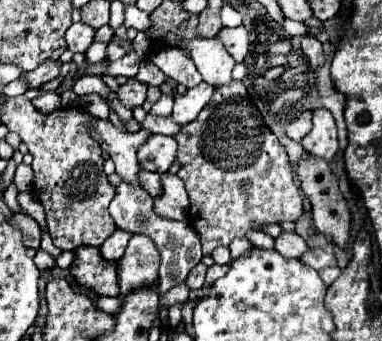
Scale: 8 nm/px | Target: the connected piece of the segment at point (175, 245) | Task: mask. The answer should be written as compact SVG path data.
M121 182L117 186L117 194L109 204L109 214L115 222L115 228L131 232L131 234L145 234L149 236L159 254L161 254L161 266L159 266L159 292L165 294L173 286L185 282L187 274L201 262L201 242L195 234L195 228L187 220L163 219L153 212L153 198L139 186L131 186L127 182Z

